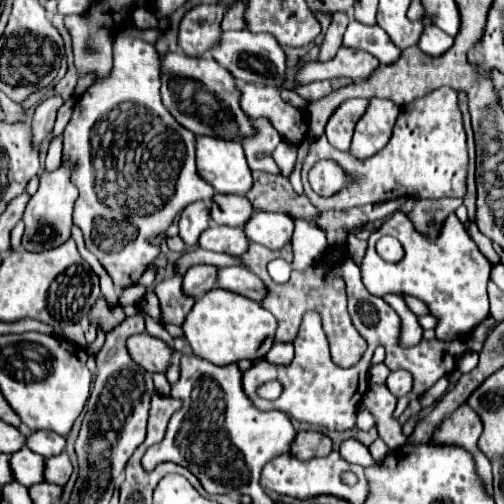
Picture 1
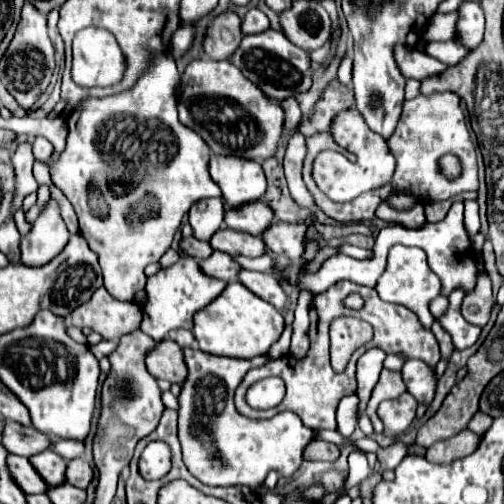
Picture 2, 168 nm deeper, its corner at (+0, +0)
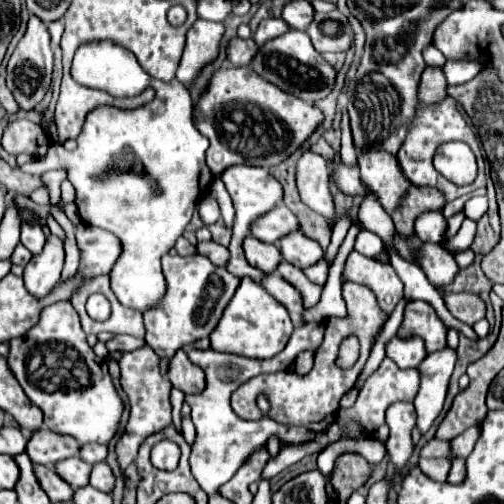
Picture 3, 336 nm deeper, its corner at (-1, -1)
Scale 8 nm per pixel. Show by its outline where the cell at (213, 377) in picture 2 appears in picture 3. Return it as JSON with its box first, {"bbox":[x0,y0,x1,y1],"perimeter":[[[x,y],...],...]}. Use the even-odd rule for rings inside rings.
{"bbox":[185,322,325,496],"perimeter":[[[309,322],[301,328],[295,328],[285,350],[279,352],[279,356],[273,356],[267,360],[253,360],[253,358],[235,356],[235,354],[221,354],[215,350],[189,350],[187,352],[189,360],[193,364],[201,366],[207,376],[207,388],[201,394],[187,395],[185,402],[191,406],[191,418],[193,418],[193,424],[197,430],[197,440],[191,450],[191,470],[193,470],[195,480],[199,482],[199,486],[209,496],[219,494],[219,486],[229,482],[231,476],[243,464],[243,460],[247,460],[247,456],[251,452],[255,452],[255,448],[266,445],[271,434],[277,434],[281,438],[281,442],[285,442],[285,444],[297,444],[299,440],[315,438],[315,434],[307,432],[307,428],[291,428],[287,424],[275,424],[275,420],[271,420],[269,416],[263,416],[261,420],[243,420],[233,412],[229,398],[231,398],[231,392],[237,386],[241,386],[247,378],[253,378],[257,374],[281,372],[295,360],[295,356],[301,350],[317,350],[317,344],[313,344],[313,342],[319,342],[319,346],[321,346],[323,334],[325,334],[325,322]]]}

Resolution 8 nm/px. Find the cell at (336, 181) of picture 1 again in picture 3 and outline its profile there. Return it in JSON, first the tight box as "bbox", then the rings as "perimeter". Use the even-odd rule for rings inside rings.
{"bbox":[359,152,411,214],"perimeter":[[[361,152],[359,154],[361,180],[379,196],[383,208],[393,214],[401,196],[411,186],[403,176],[399,162],[389,152]]]}

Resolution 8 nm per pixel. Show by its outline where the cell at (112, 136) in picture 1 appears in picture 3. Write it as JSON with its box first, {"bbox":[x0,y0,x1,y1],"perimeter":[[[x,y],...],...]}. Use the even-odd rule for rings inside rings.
{"bbox":[20,80,213,312],"perimeter":[[[171,80],[171,84],[159,82],[153,102],[137,108],[135,112],[123,112],[119,108],[95,108],[95,112],[87,114],[77,144],[79,146],[75,152],[66,152],[59,144],[53,143],[45,158],[26,163],[20,169],[31,171],[30,174],[34,175],[33,191],[42,186],[41,176],[51,168],[67,170],[69,182],[77,190],[75,204],[81,220],[85,224],[105,228],[123,240],[123,256],[109,274],[117,300],[123,306],[139,312],[155,308],[167,292],[167,282],[161,270],[161,256],[175,246],[177,238],[191,220],[197,198],[205,194],[207,184],[213,180],[211,170],[205,164],[205,150],[209,148],[209,140],[195,128],[189,90],[183,84],[177,84],[177,80]]]}

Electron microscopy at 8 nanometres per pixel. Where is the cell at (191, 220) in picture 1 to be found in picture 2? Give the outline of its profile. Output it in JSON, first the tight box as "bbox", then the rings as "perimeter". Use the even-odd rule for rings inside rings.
{"bbox":[188,198,224,241],"perimeter":[[[221,198],[202,199],[190,207],[188,221],[194,237],[208,241],[214,231],[218,231],[224,221],[224,203]]]}

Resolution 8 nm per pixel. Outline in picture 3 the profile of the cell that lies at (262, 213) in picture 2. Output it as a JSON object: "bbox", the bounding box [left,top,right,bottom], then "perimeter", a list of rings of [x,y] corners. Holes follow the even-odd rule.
{"bbox":[251,204,299,244],"perimeter":[[[281,204],[279,208],[271,210],[263,220],[257,220],[255,228],[251,228],[251,234],[255,238],[259,238],[261,242],[277,244],[283,236],[287,236],[289,232],[295,232],[295,230],[299,230],[297,216]]]}

